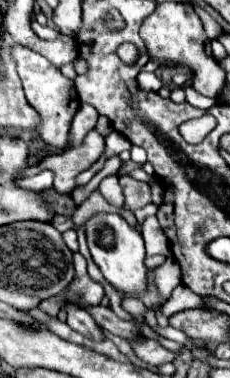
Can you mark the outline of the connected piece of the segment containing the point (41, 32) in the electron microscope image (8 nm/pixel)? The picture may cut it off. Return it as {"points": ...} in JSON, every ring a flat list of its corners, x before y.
{"points":[[31,20,31,28,33,28,33,32,35,32,39,38,45,40,55,39,60,35,58,30,51,29,47,26,42,26,36,20]]}

